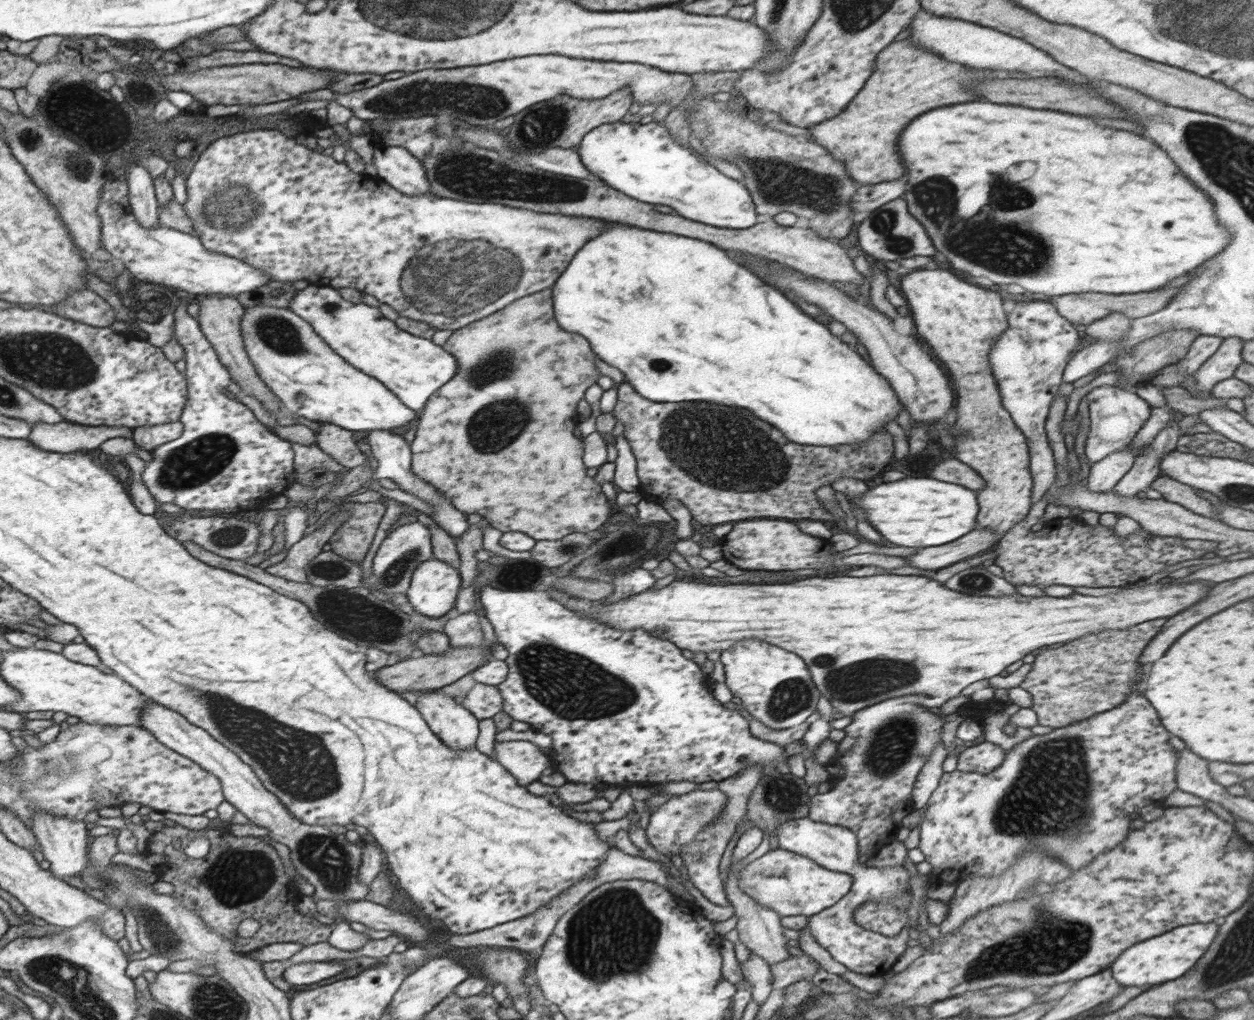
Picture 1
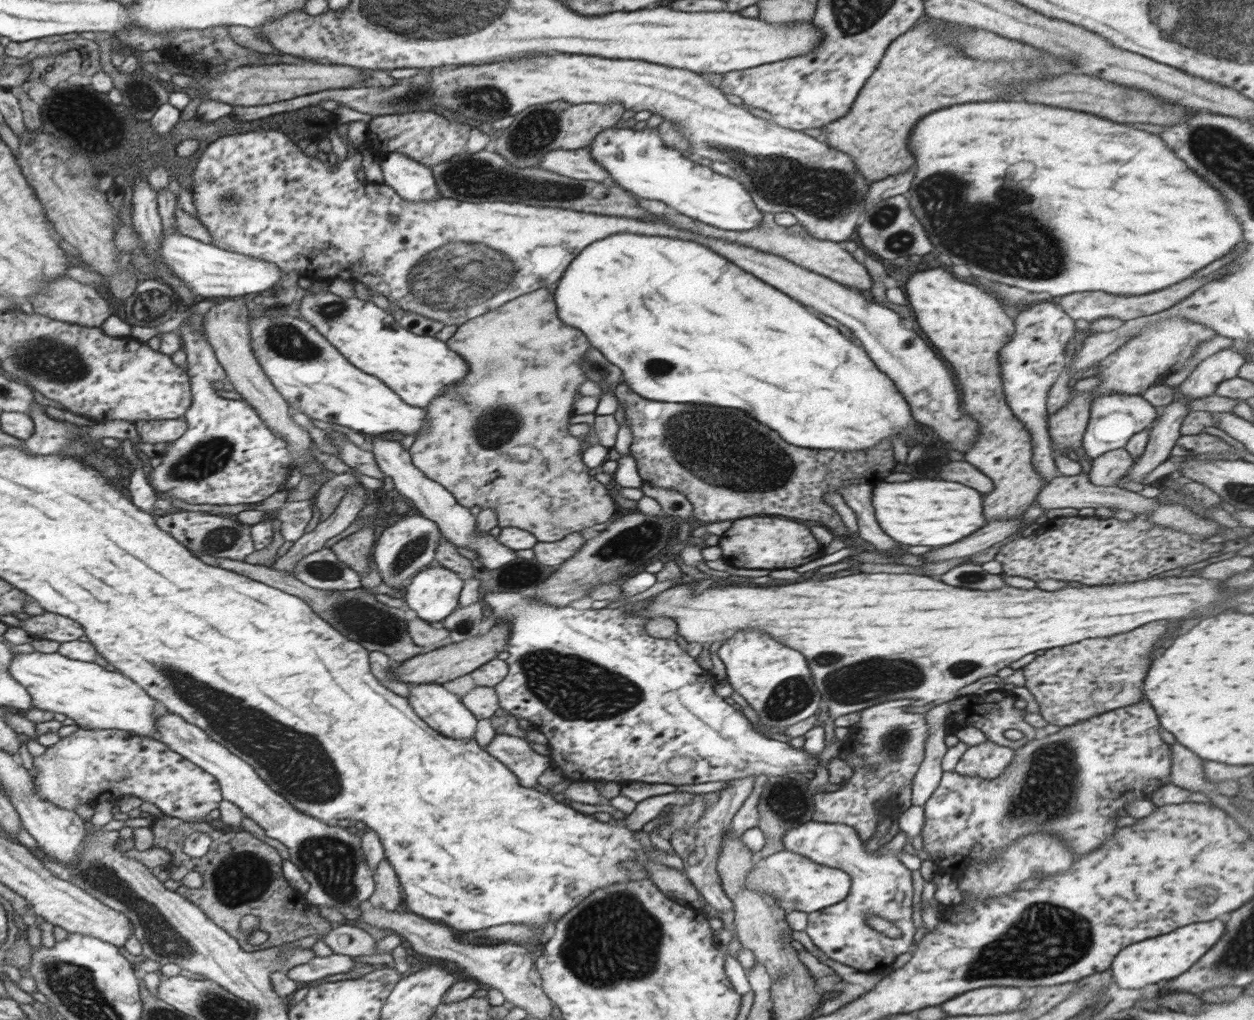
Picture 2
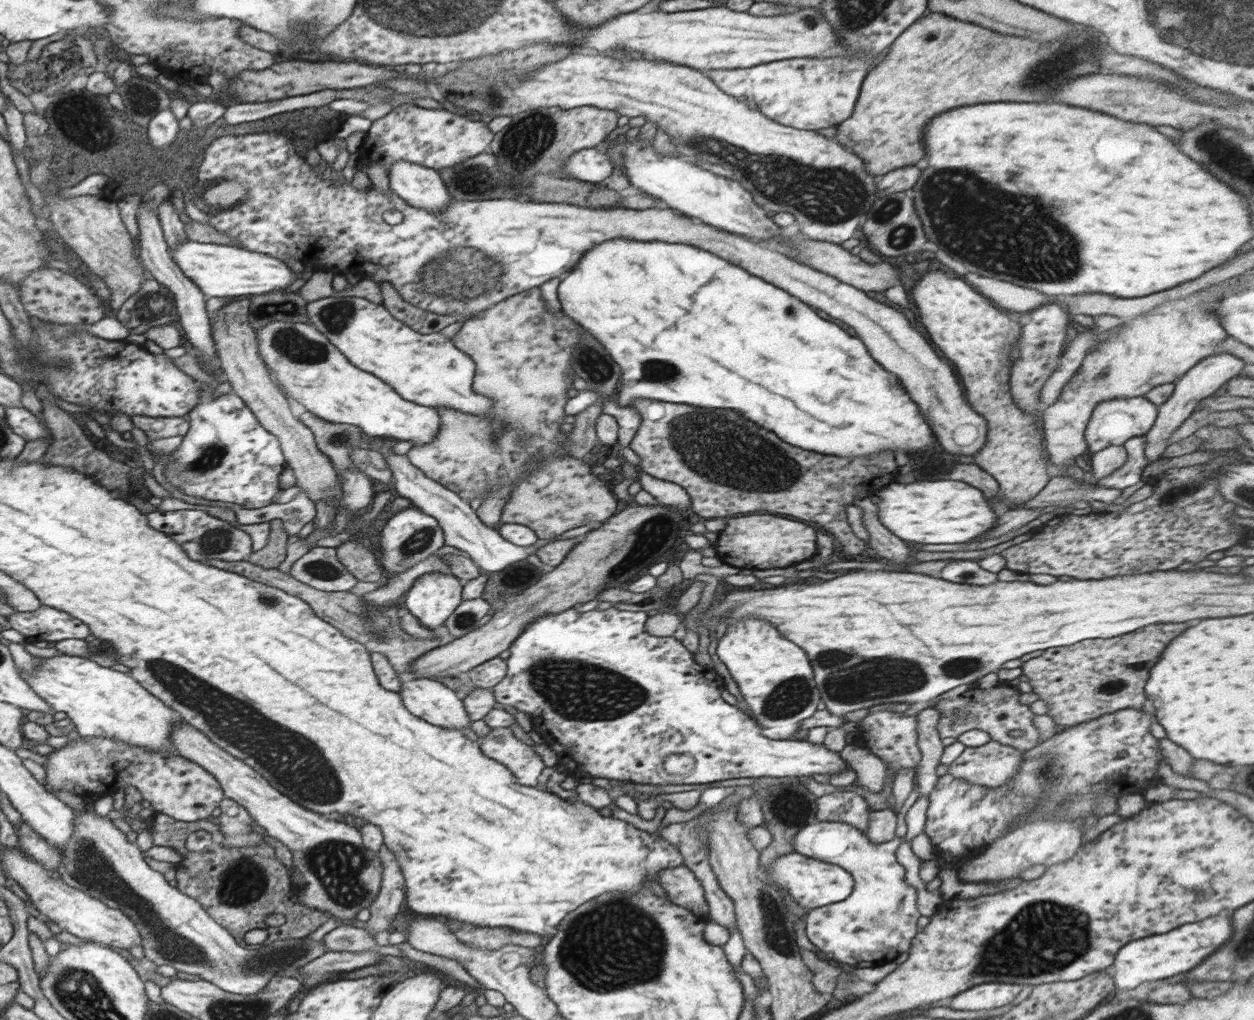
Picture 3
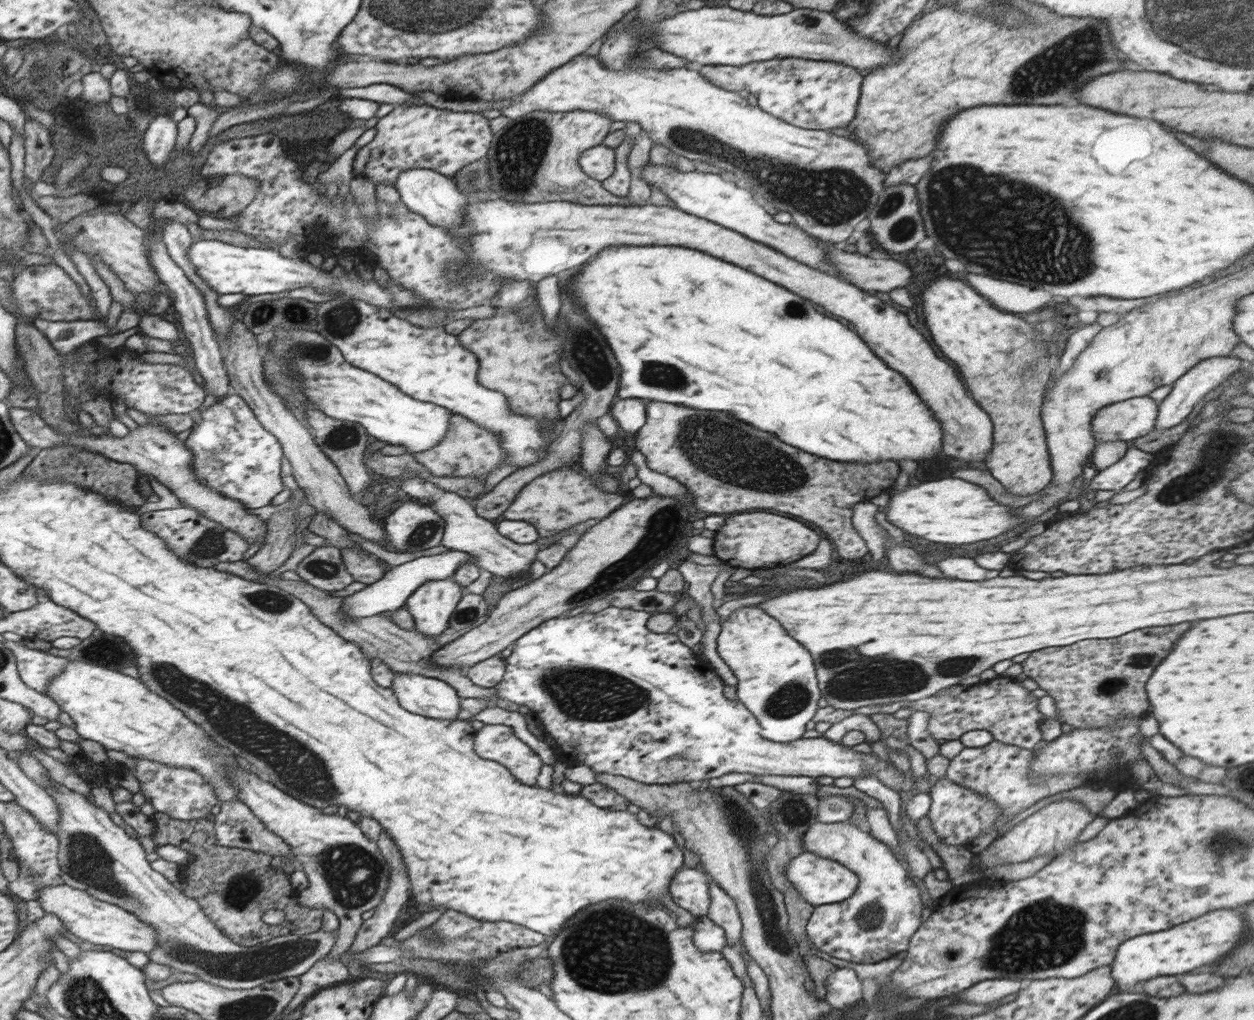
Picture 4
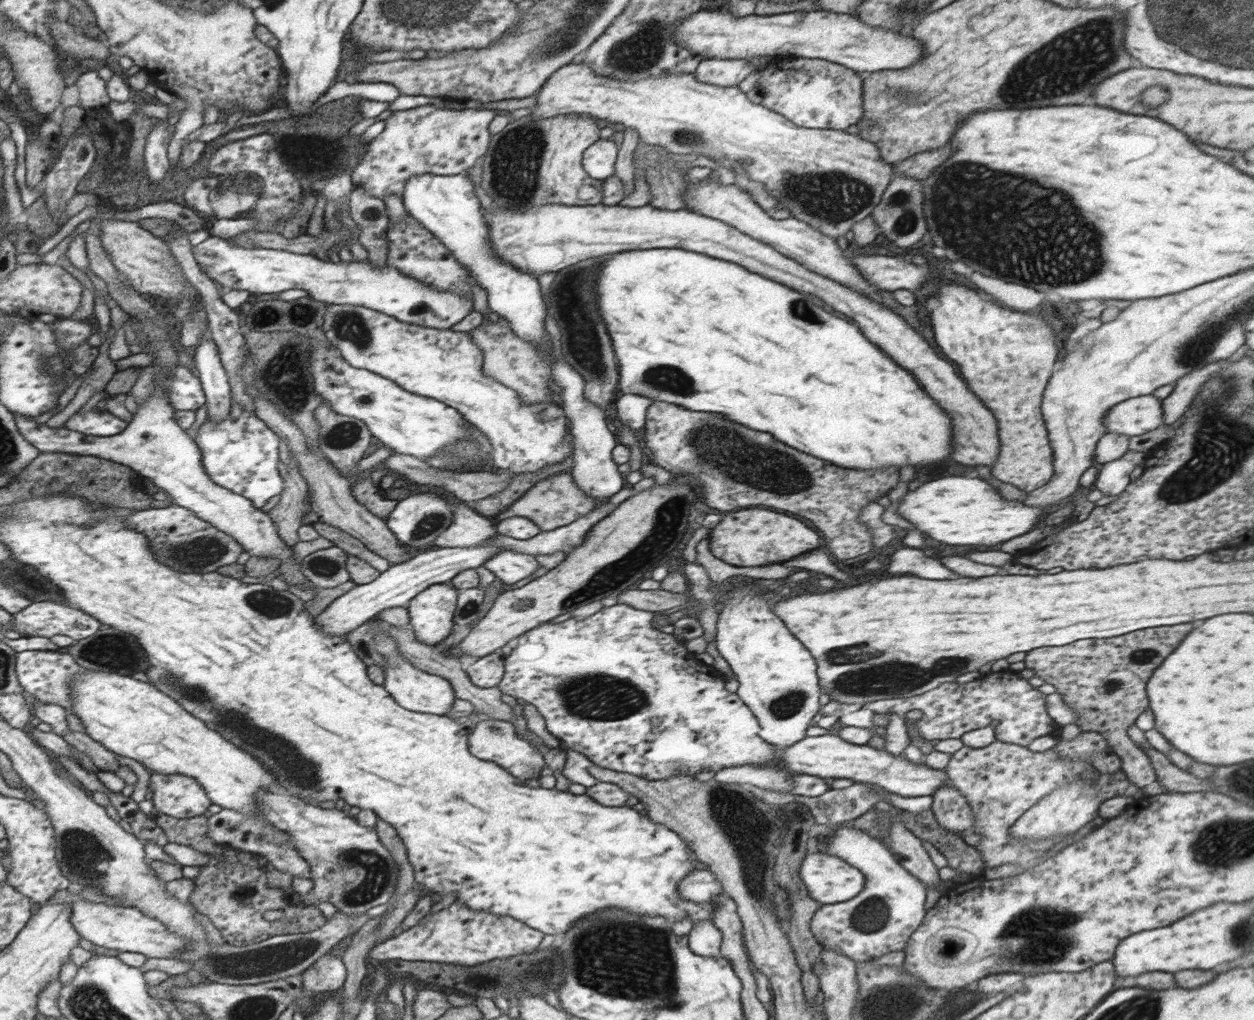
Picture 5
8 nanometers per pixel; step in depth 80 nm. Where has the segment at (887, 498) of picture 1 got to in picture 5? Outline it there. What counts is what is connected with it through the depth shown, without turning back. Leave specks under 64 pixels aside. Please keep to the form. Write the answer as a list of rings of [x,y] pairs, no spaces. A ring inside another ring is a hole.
[[[948,476],[926,482],[908,492],[898,506],[898,514],[914,524],[914,528],[952,546],[996,546],[1030,532],[1046,512],[1048,508],[1026,508],[1022,502],[1004,500],[988,482],[964,476]]]

